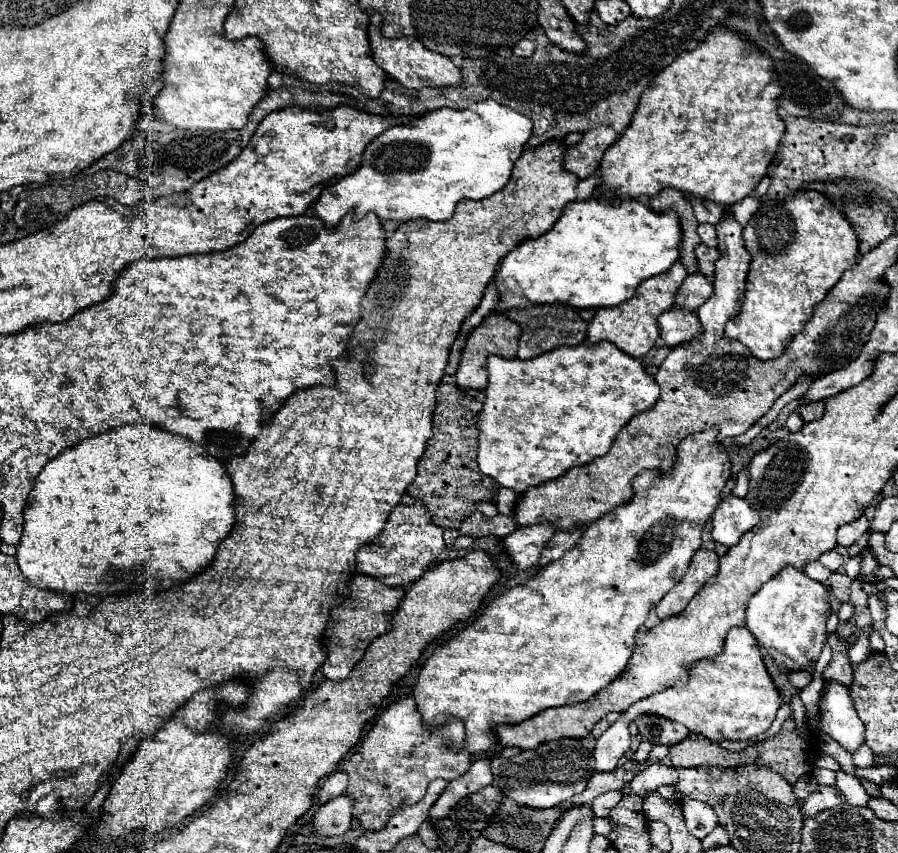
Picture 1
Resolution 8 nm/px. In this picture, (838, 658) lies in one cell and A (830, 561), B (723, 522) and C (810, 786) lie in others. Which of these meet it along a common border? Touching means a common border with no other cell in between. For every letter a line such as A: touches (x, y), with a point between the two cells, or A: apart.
A: apart
B: apart
C: apart

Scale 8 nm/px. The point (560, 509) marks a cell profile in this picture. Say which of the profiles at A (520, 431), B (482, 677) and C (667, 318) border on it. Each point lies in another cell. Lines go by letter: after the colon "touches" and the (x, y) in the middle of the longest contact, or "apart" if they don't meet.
A: touches (611, 444)
B: touches (632, 492)
C: touches (695, 336)

